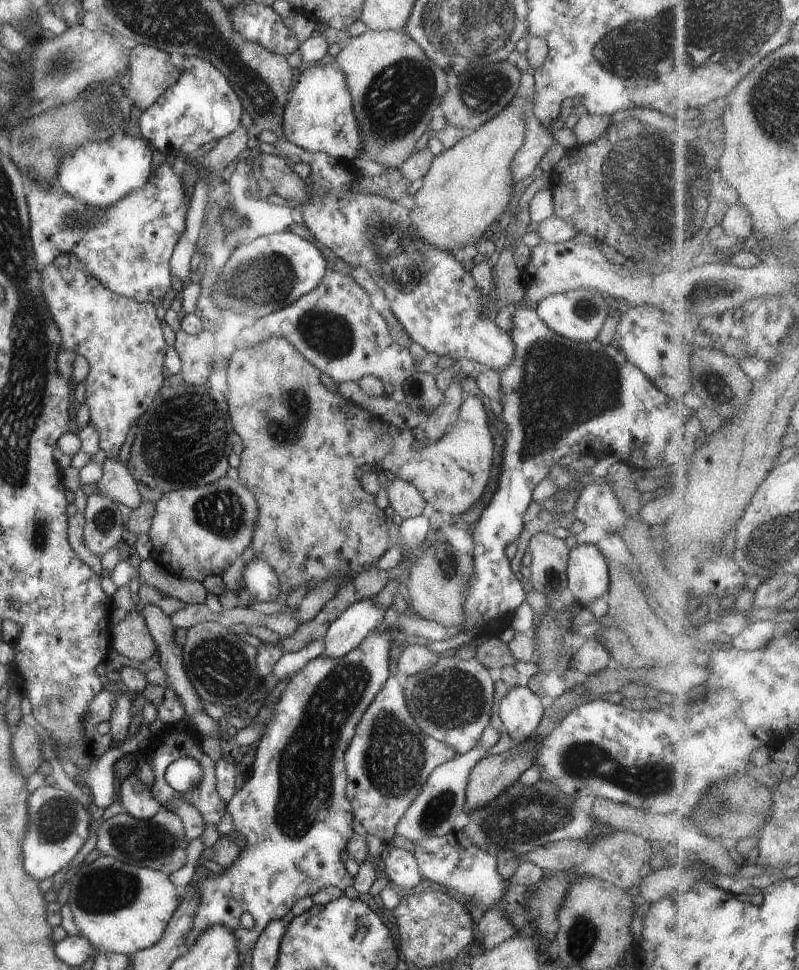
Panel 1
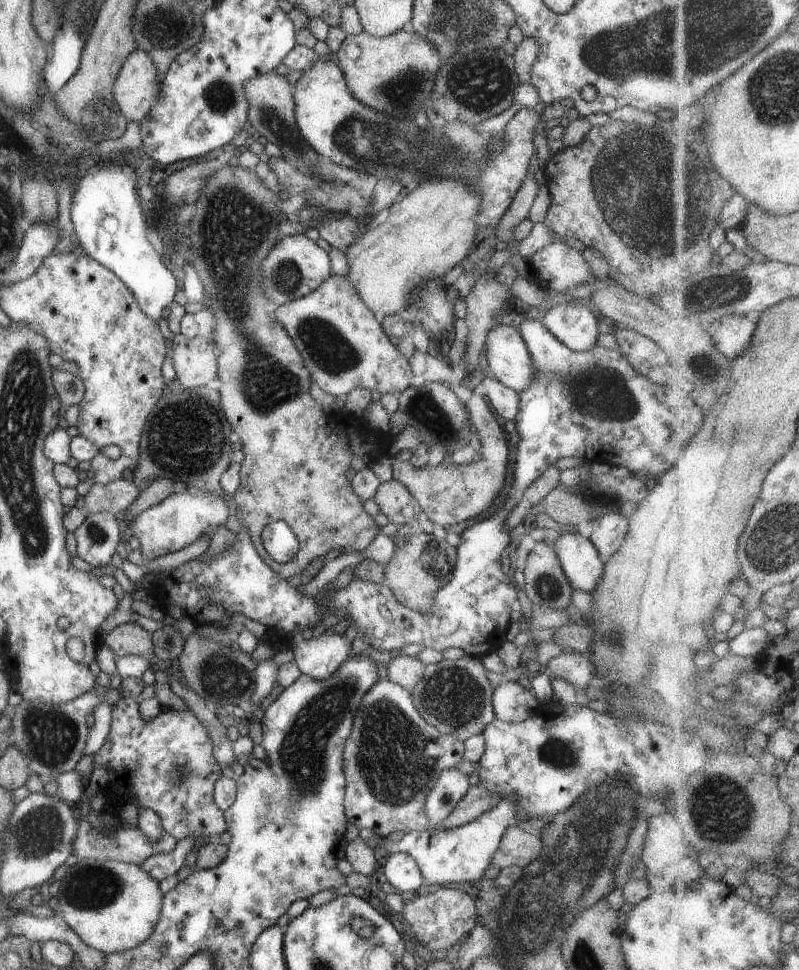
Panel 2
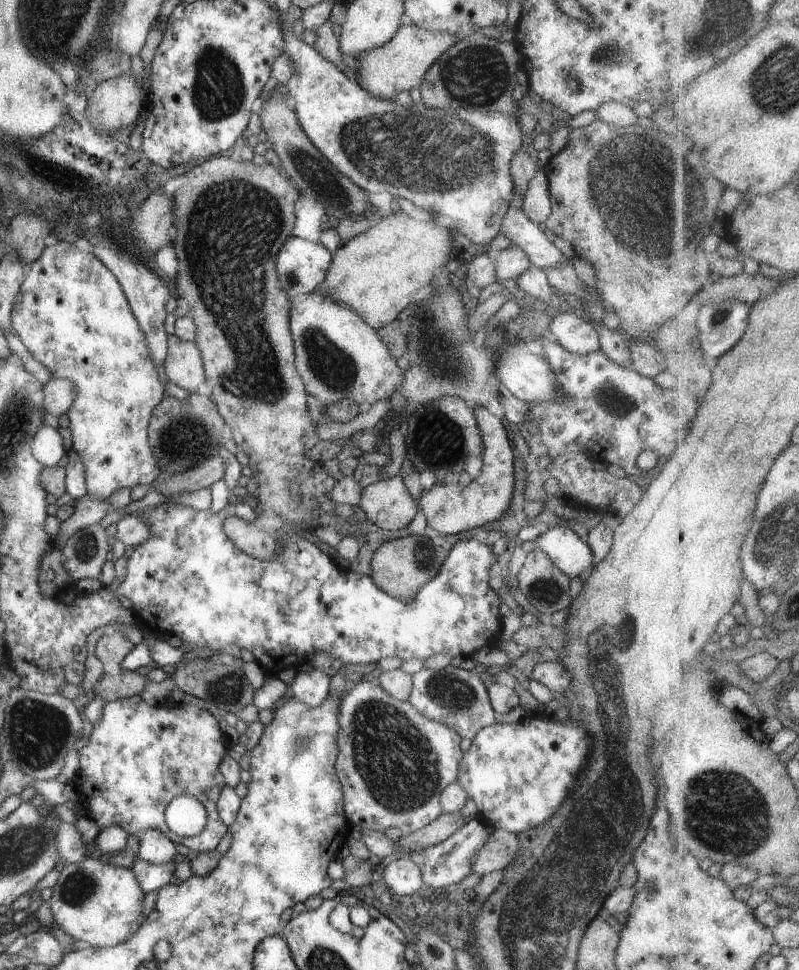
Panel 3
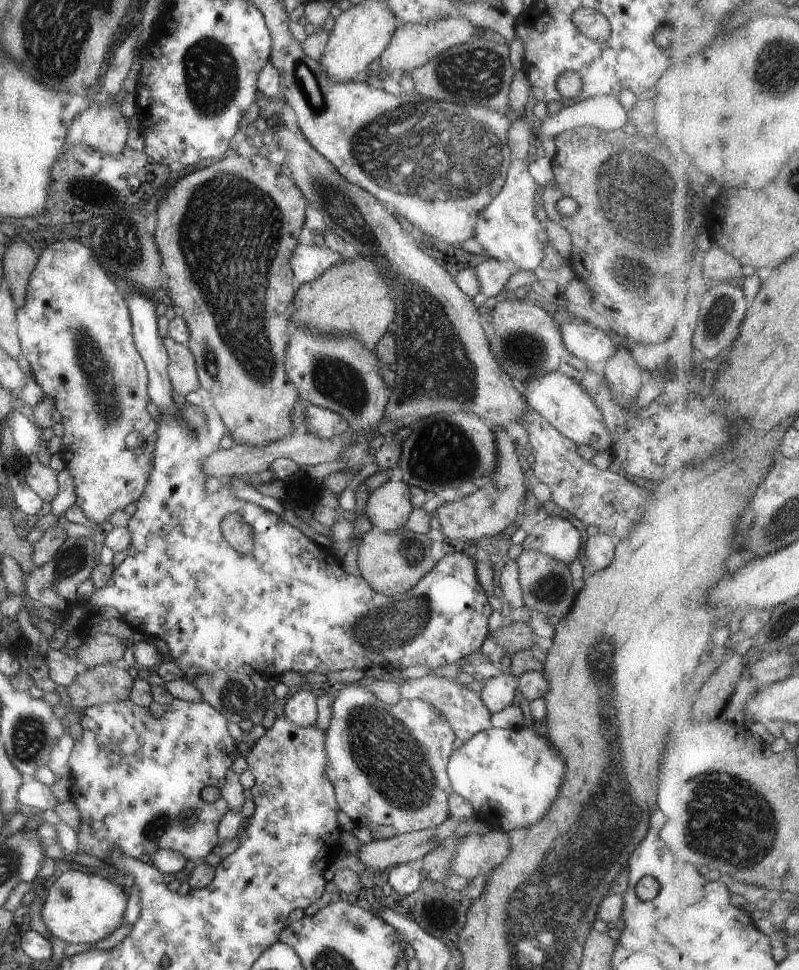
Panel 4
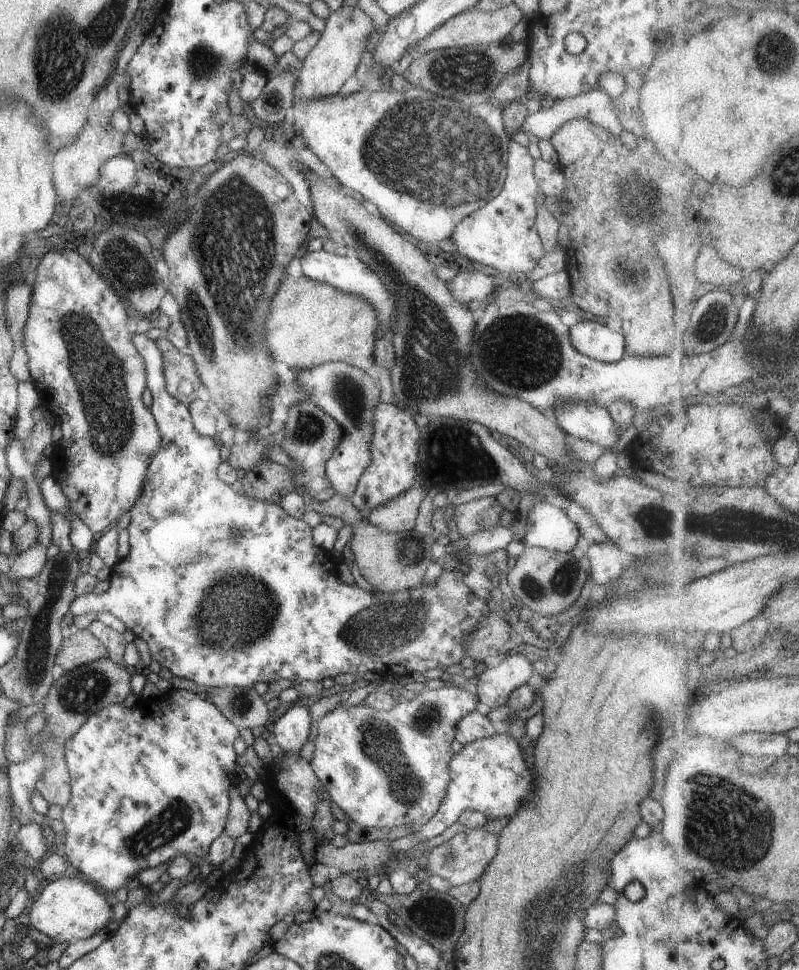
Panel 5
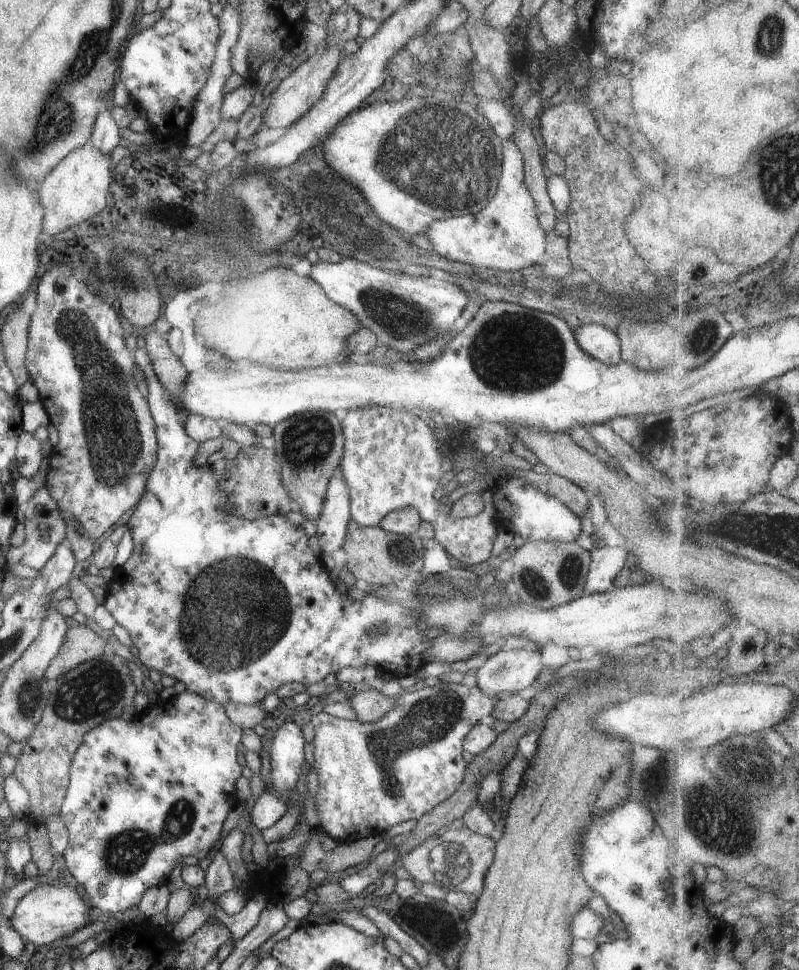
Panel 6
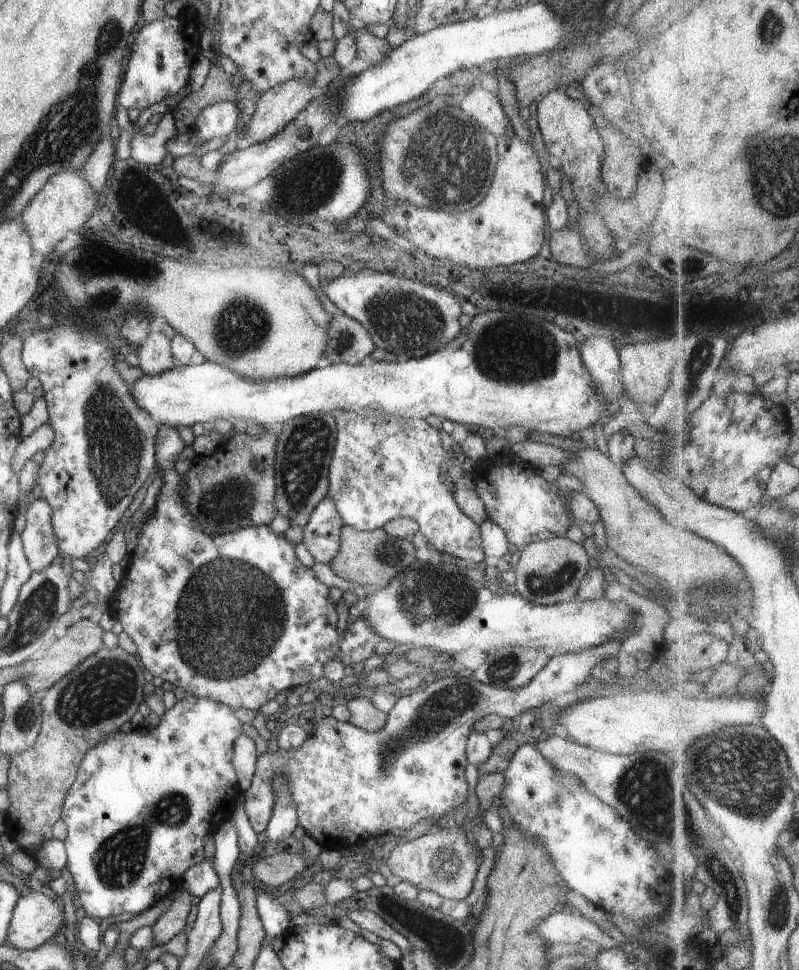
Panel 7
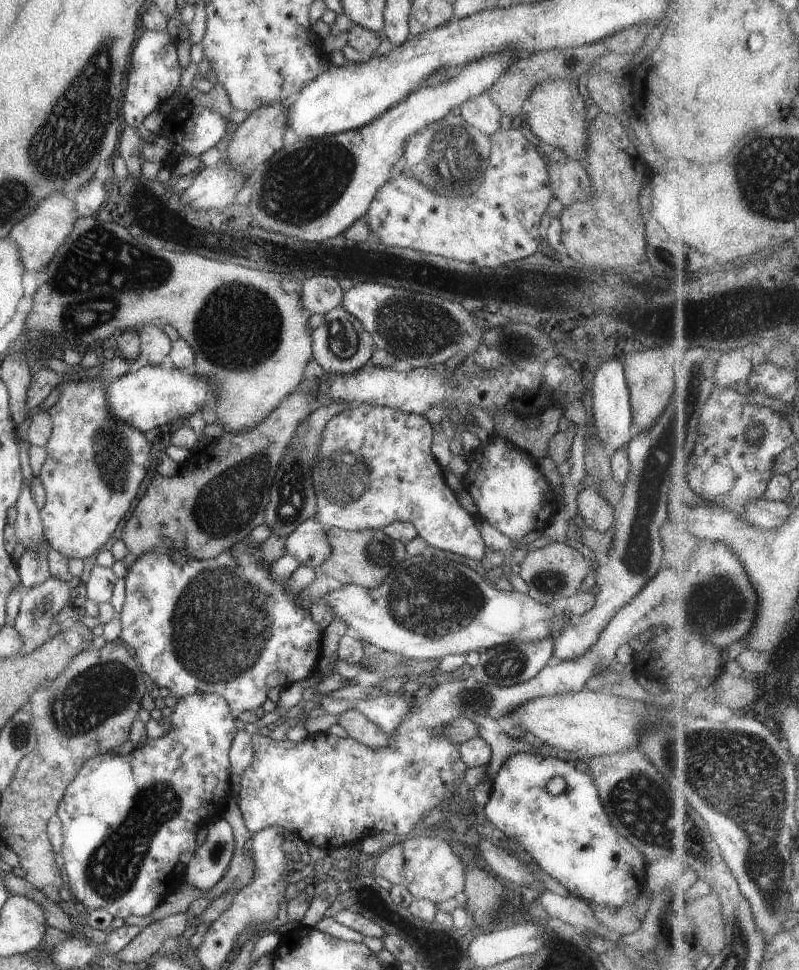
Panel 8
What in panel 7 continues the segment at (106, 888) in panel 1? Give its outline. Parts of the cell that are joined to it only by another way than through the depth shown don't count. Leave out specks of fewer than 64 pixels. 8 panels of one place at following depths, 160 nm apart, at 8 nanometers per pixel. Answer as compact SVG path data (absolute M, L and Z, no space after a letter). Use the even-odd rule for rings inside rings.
M38 886L29 892L25 892L25 894L19 894L11 914L5 944L14 949L31 950L37 948L45 941L53 940L55 932L63 925L61 907L45 893L39 892Z

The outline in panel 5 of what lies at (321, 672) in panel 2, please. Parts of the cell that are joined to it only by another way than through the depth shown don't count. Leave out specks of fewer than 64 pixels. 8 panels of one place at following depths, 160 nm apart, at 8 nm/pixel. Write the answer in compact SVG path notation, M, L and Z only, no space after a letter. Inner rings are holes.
M291 704L281 713L273 722L273 738L284 753L297 753L307 741L311 724L308 707Z

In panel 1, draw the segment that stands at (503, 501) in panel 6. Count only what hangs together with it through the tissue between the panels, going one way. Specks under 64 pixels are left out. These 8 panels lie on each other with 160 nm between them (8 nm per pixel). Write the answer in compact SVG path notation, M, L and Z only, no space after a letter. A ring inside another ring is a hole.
M575 544L567 552L567 587L581 606L604 596L608 585L607 564L593 544Z

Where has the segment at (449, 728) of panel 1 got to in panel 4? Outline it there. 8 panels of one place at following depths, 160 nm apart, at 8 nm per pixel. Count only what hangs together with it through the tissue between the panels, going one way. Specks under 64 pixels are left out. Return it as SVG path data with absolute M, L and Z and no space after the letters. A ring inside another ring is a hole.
M432 673L420 678L410 678L400 681L400 700L419 699L433 705L441 716L449 723L454 735L462 741L469 740L476 732L491 727L491 713L482 703L478 693L467 689L467 687L455 682L454 679L437 676Z

